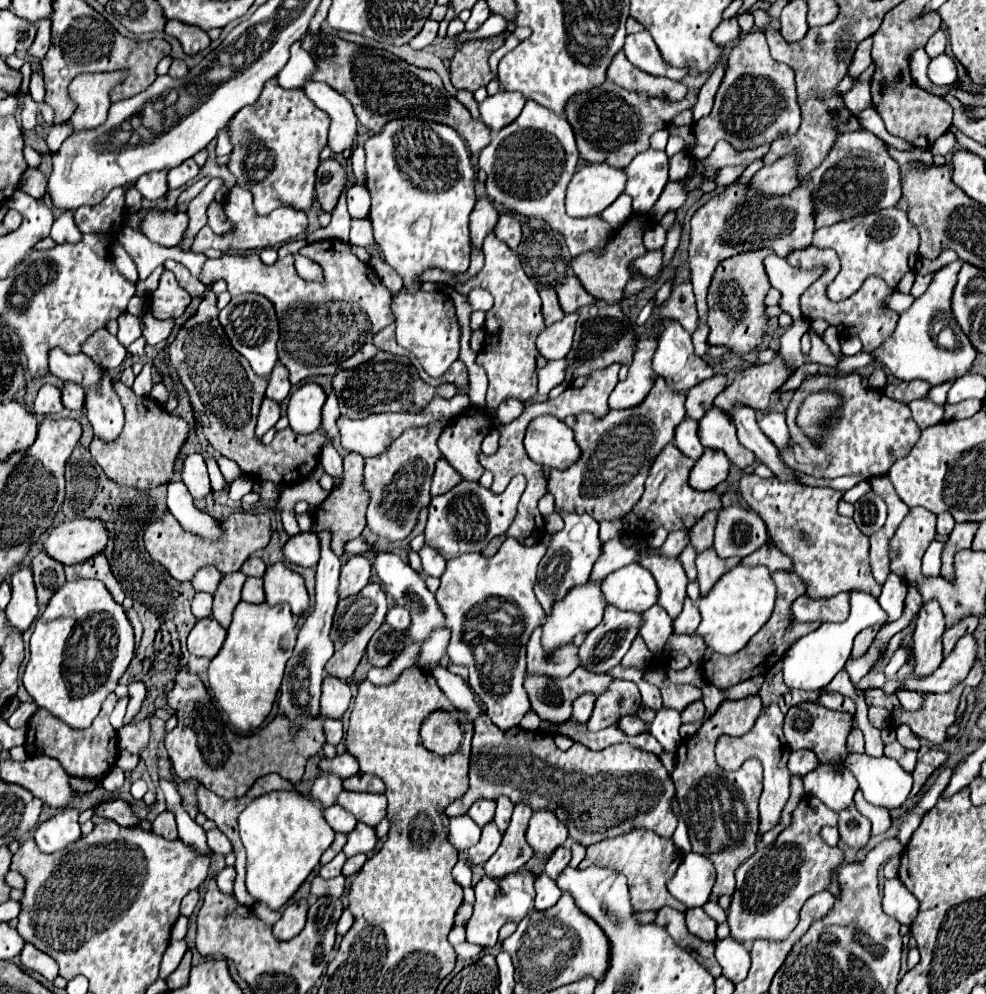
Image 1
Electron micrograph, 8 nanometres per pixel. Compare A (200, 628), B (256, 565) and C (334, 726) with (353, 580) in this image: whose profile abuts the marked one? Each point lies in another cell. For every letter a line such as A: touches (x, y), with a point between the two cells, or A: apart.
A: apart
B: apart
C: apart

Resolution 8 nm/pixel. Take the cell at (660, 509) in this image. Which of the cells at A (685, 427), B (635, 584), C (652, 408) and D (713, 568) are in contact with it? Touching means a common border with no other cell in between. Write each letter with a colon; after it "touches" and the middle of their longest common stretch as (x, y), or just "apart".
A: touches (682, 452)
B: apart
C: touches (646, 478)
D: apart

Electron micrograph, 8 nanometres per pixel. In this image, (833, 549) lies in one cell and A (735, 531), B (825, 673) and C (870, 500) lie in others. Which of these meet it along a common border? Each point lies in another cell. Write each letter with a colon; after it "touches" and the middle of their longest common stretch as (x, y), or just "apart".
A: touches (760, 517)
B: touches (864, 591)
C: touches (859, 528)

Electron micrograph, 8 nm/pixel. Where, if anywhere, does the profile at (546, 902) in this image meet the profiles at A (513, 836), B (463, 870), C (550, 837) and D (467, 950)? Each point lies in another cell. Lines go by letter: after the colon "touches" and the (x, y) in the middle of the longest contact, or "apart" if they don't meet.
A: apart
B: apart
C: apart
D: apart

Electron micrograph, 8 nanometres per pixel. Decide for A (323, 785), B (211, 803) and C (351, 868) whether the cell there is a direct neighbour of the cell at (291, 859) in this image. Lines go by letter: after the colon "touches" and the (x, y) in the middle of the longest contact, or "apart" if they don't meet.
A: touches (317, 800)
B: touches (244, 848)
C: apart

